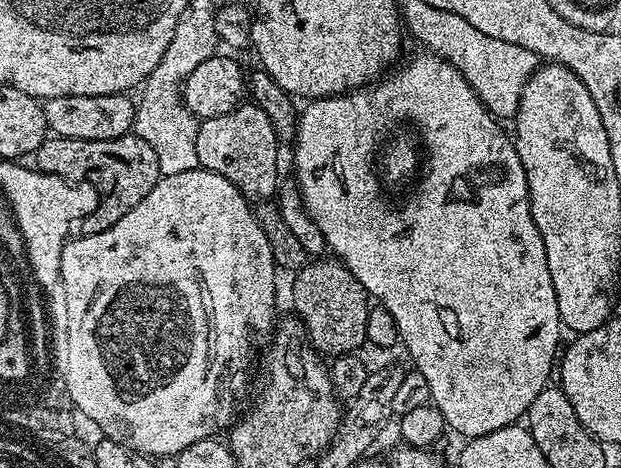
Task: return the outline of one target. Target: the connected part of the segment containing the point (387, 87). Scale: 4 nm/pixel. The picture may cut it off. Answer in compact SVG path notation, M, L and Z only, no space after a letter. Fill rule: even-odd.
M420 52L406 65L398 64L380 79L359 89L310 100L306 104L309 106L302 108L297 118L297 131L291 145L293 165L297 168L301 201L322 239L333 248L332 256L347 266L359 283L363 283L370 298L379 303L380 308L391 311L400 344L423 379L427 379L427 387L431 387L431 404L443 411L445 424L454 434L462 433L462 438L472 439L518 424L528 414L531 403L535 403L535 395L550 384L552 373L554 376L563 326L559 319L559 303L555 303L551 270L547 268L543 235L539 235L539 227L535 227L531 215L527 177L514 138L501 130L502 122L483 107L467 79L459 75L454 65L434 53Z

